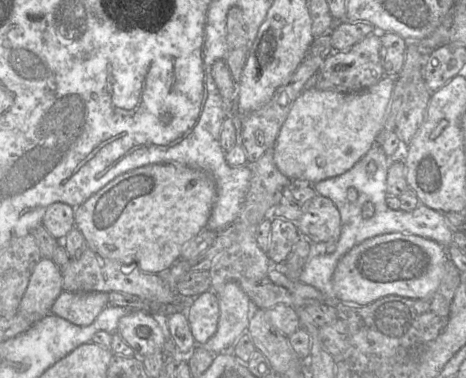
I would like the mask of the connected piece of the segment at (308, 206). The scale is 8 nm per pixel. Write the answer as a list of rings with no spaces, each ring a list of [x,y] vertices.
[[[319,194],[305,203],[303,214],[294,223],[300,236],[311,243],[337,243],[342,227],[340,213],[335,204]]]

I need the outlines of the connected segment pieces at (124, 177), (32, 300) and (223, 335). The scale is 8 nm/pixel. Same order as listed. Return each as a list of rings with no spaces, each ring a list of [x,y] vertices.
[[[179,163],[149,164],[119,175],[96,194],[87,199],[84,203],[74,207],[75,226],[84,236],[88,247],[102,257],[115,260],[128,266],[136,266],[146,273],[159,275],[168,271],[180,258],[183,248],[207,227],[207,223],[214,207],[216,198],[217,191],[215,181],[206,172]]]
[[[42,257],[35,265],[18,314],[37,323],[51,313],[51,307],[63,291],[61,269],[51,258]]]
[[[233,281],[227,282],[216,294],[220,307],[218,328],[202,346],[217,355],[231,352],[236,340],[248,330],[253,305],[250,297]]]

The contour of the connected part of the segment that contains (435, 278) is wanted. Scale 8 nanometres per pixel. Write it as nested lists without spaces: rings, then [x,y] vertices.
[[[400,232],[377,235],[357,244],[341,257],[332,275],[333,290],[337,300],[347,306],[365,306],[390,295],[412,299],[426,298],[437,290],[448,258],[445,247],[427,238]]]

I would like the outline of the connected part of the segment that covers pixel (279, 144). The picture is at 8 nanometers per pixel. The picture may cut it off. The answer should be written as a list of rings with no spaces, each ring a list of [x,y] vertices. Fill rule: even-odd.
[[[387,75],[374,85],[356,92],[320,90],[316,87],[304,89],[295,100],[277,137],[274,160],[278,169],[292,181],[311,184],[341,175],[351,169],[376,143],[394,86],[395,76]]]

